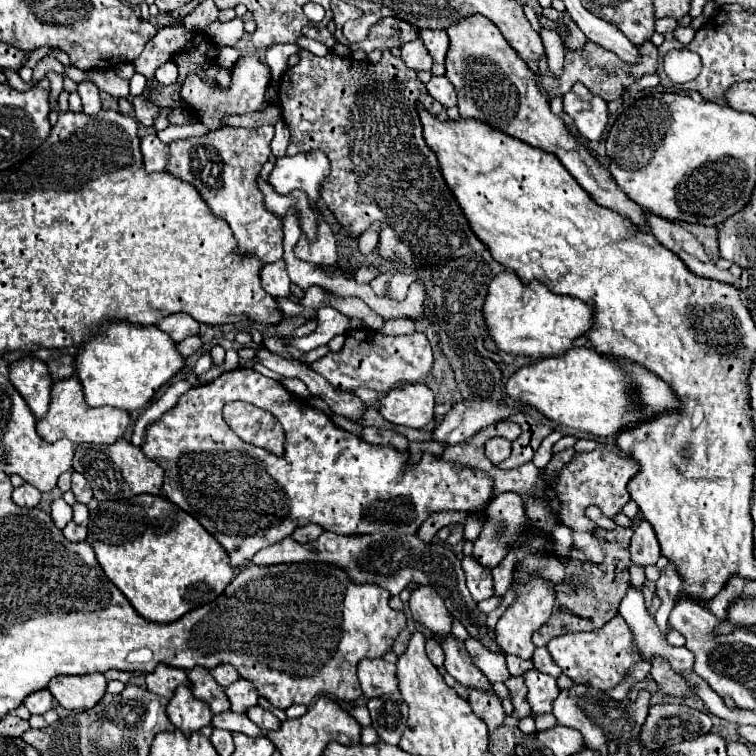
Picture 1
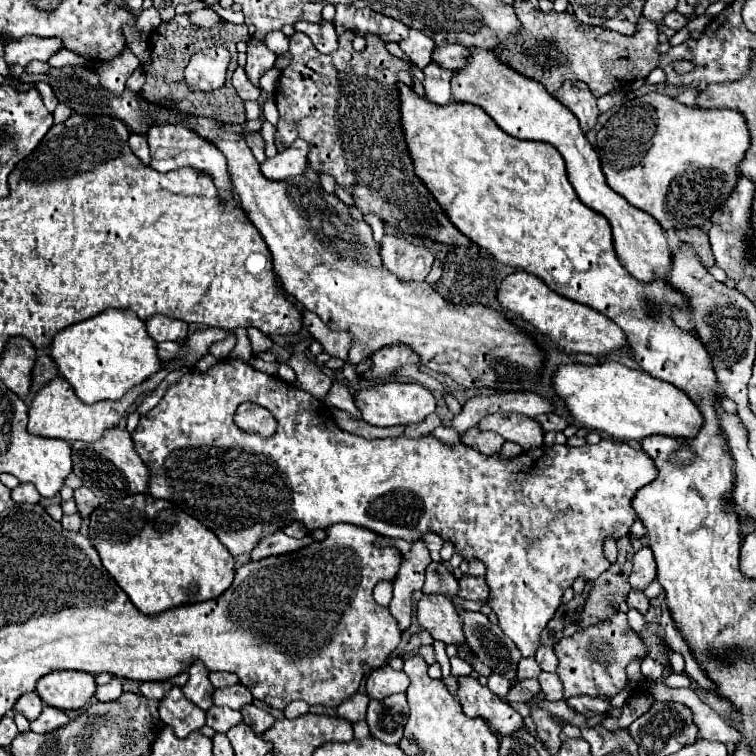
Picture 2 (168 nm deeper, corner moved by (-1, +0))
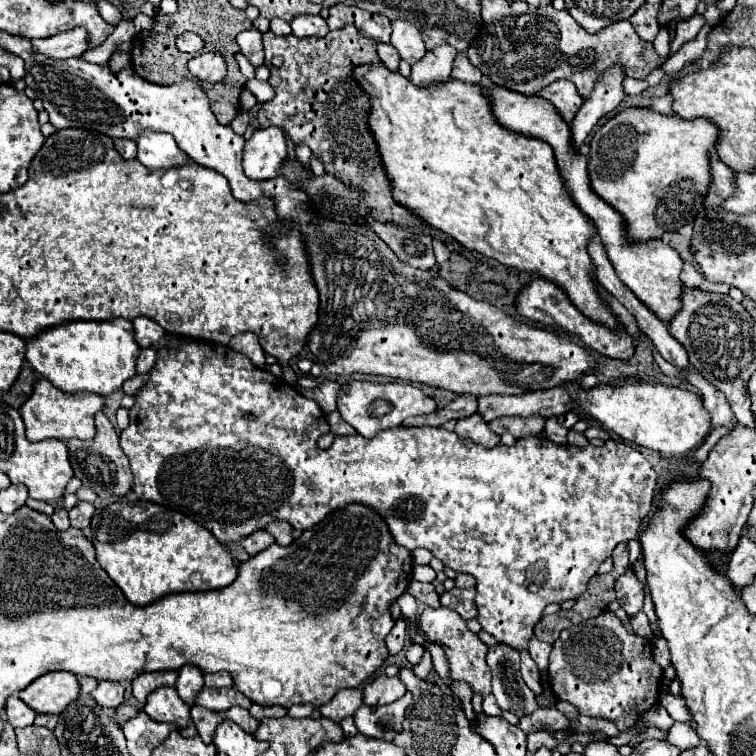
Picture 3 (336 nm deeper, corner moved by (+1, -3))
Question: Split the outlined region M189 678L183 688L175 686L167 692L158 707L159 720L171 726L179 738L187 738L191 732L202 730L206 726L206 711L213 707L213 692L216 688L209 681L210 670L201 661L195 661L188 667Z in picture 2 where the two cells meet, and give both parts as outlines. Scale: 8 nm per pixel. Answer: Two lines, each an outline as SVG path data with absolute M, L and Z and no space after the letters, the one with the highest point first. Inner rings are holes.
M195 661L188 667L189 678L187 684L181 688L188 701L207 711L213 707L213 692L216 688L209 681L210 670L201 661Z
M179 686L171 688L160 700L158 714L159 720L166 726L171 726L176 736L181 739L206 726L206 711L188 701Z

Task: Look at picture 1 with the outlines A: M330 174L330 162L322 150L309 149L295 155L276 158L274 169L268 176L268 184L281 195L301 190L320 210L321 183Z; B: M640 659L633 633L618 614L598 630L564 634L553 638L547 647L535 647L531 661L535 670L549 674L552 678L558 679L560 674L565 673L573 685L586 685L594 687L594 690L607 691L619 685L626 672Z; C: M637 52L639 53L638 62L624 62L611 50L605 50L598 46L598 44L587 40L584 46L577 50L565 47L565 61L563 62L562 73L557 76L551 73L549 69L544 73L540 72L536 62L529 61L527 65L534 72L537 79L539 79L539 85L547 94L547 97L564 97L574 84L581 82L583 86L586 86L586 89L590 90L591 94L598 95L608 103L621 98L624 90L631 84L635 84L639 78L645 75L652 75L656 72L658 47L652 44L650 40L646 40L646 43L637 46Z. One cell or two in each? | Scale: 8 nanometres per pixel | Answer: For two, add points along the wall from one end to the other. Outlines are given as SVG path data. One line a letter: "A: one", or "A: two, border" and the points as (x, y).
A: one
B: two, border (547, 647), (547, 651), (562, 673)
C: one

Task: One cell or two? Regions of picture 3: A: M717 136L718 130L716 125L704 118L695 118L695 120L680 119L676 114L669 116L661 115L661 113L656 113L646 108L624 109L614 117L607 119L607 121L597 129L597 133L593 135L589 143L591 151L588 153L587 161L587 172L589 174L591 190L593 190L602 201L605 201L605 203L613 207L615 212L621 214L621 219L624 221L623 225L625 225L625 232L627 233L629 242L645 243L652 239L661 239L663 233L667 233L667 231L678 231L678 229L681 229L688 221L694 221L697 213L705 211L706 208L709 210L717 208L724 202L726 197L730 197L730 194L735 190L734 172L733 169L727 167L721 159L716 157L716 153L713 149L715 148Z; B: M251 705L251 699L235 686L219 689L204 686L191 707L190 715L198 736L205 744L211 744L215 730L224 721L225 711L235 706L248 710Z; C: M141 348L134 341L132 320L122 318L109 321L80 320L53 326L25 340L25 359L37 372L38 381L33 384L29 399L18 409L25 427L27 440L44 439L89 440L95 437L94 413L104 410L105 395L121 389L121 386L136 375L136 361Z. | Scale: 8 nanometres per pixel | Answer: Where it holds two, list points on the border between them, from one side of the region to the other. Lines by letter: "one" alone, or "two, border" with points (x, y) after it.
A: two, border (712, 149), (708, 152), (710, 181), (703, 199), (705, 208)
B: two, border (194, 705), (204, 706), (207, 709), (223, 714)
C: two, border (39, 377), (41, 375), (66, 392), (87, 391), (102, 396)

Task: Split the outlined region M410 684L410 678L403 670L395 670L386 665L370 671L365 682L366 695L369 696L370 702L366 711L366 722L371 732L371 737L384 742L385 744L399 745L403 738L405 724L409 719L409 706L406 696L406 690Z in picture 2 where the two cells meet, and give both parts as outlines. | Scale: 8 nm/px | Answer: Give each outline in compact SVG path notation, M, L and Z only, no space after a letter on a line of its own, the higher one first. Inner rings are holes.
M386 665L381 666L373 671L370 671L365 682L366 695L370 699L383 699L391 694L406 693L410 684L410 678L403 670L395 670Z
M406 693L391 694L379 700L370 699L366 722L371 737L385 744L399 745L409 712Z

